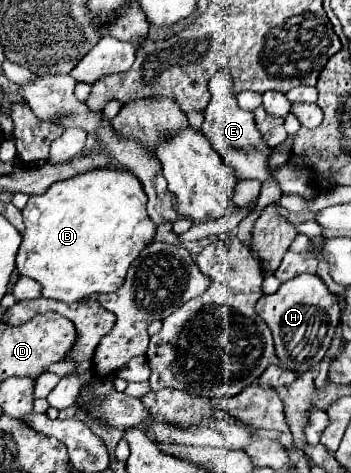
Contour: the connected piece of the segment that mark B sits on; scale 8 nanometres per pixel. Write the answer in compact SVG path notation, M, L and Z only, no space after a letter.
M96 168L92 172L78 174L76 178L54 182L46 194L30 196L22 210L26 234L16 256L18 272L40 282L44 298L62 302L118 290L124 284L128 266L156 236L156 224L148 218L146 202L148 196L144 194L140 180L126 168Z

